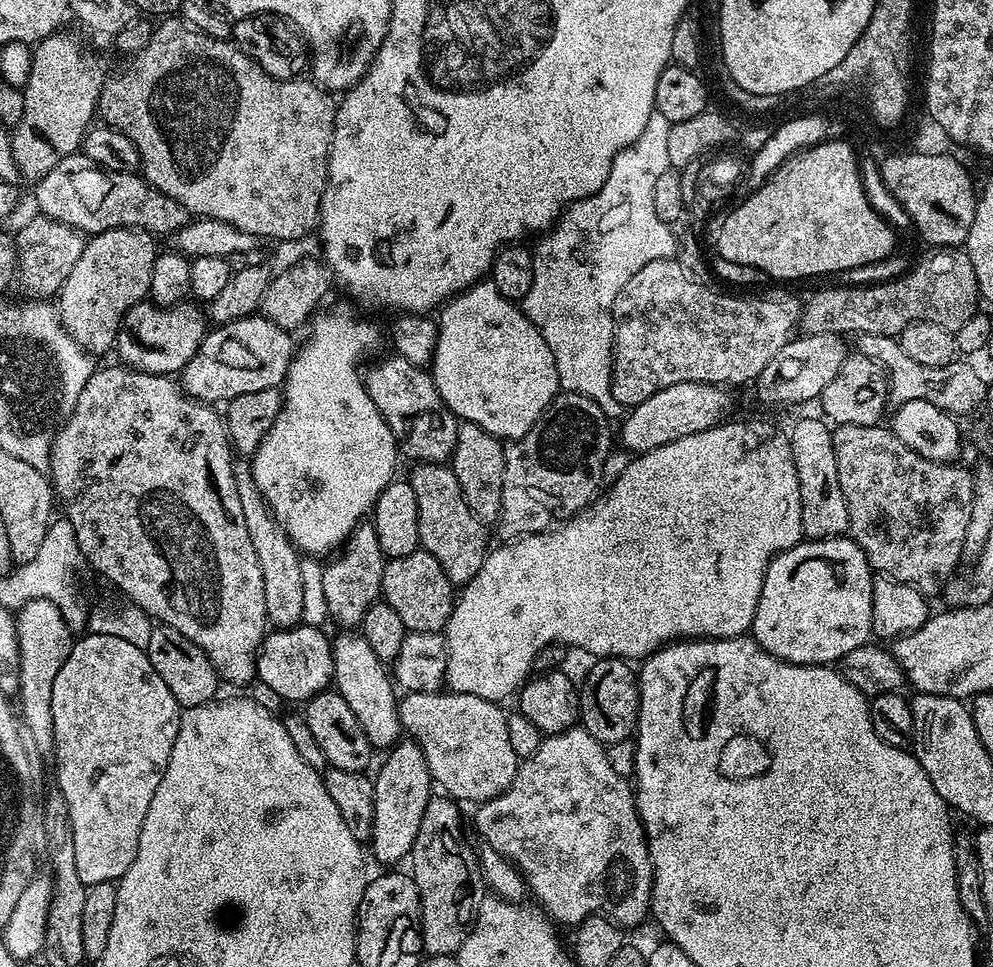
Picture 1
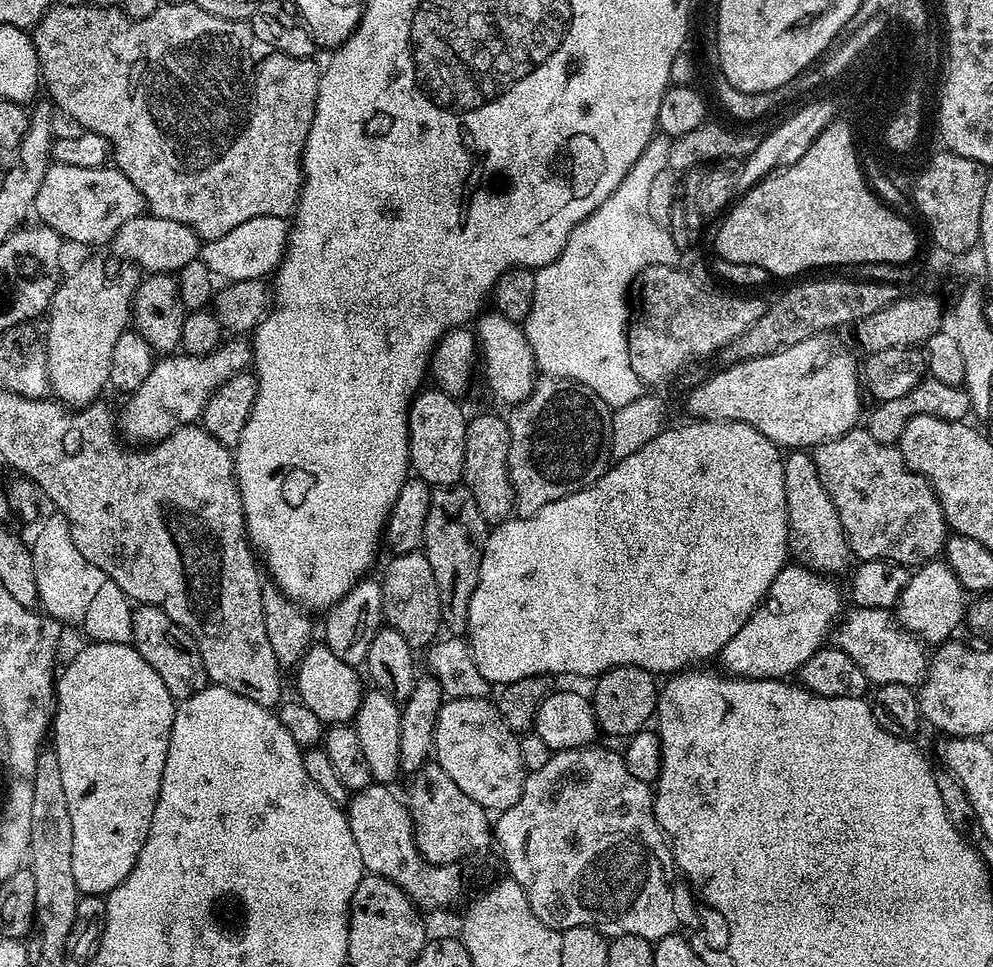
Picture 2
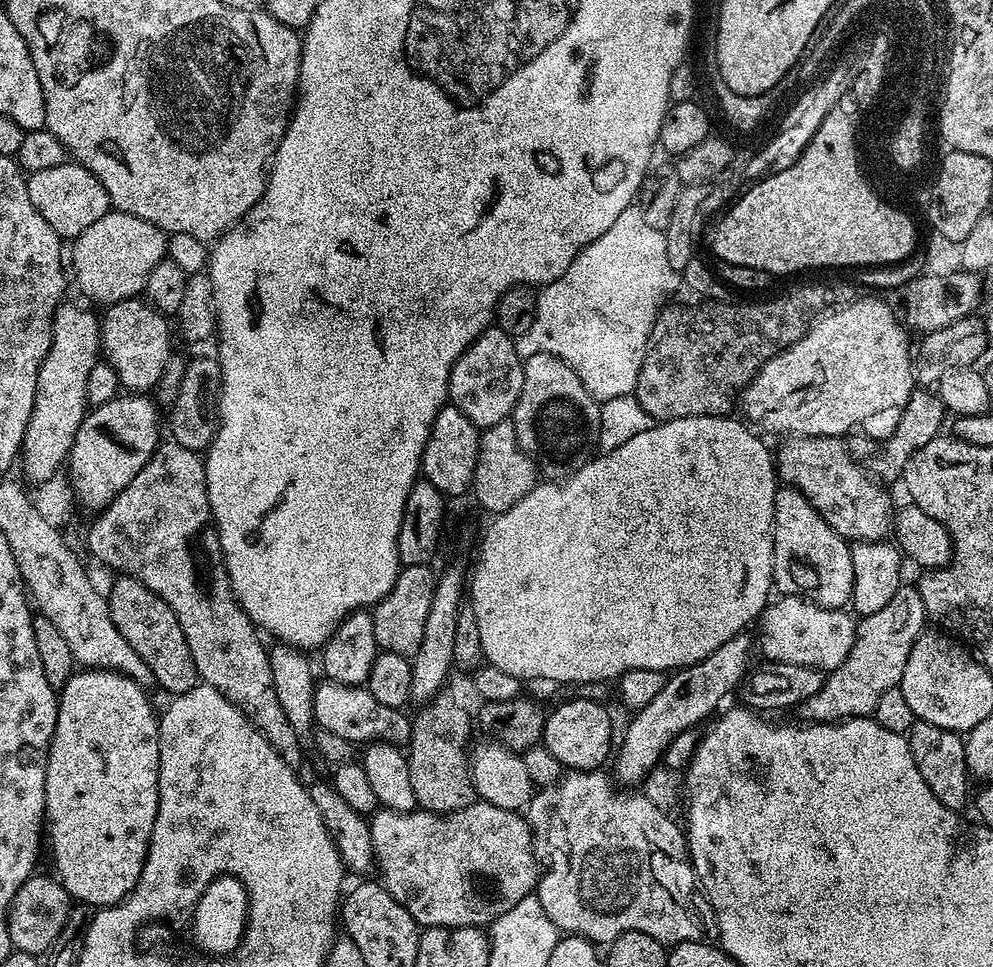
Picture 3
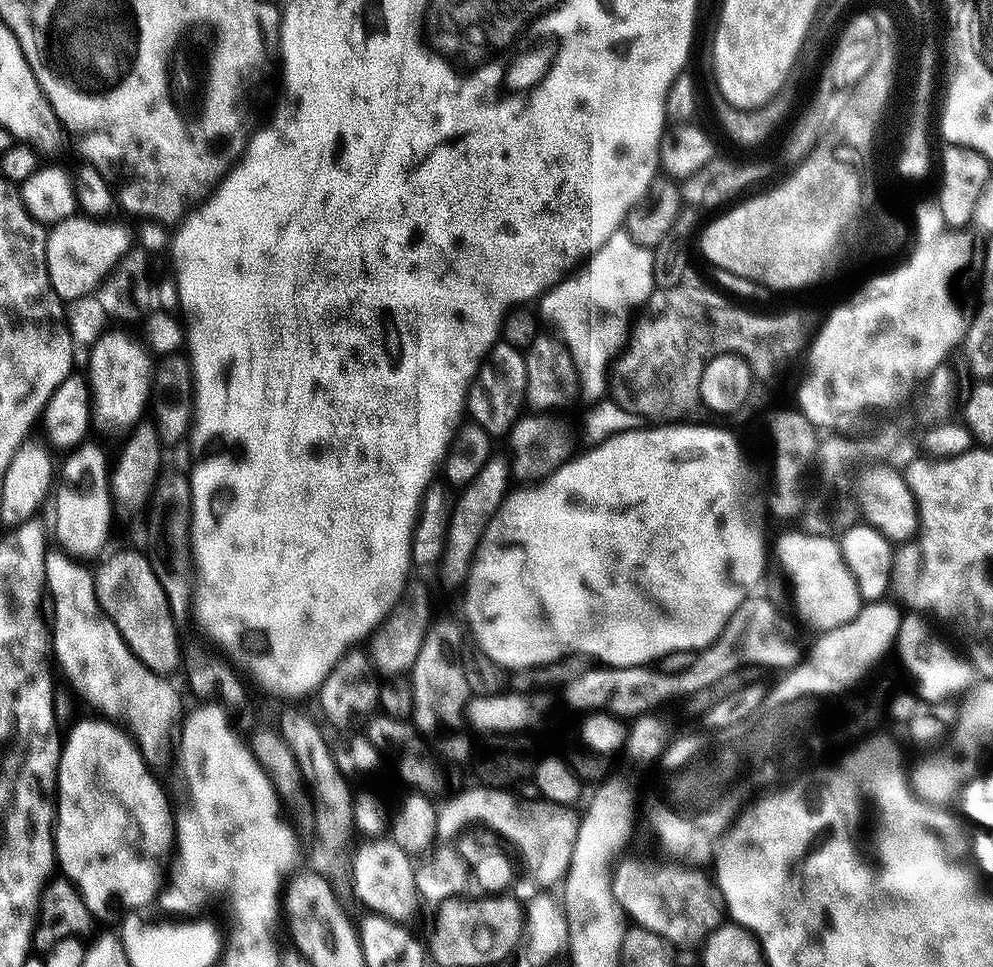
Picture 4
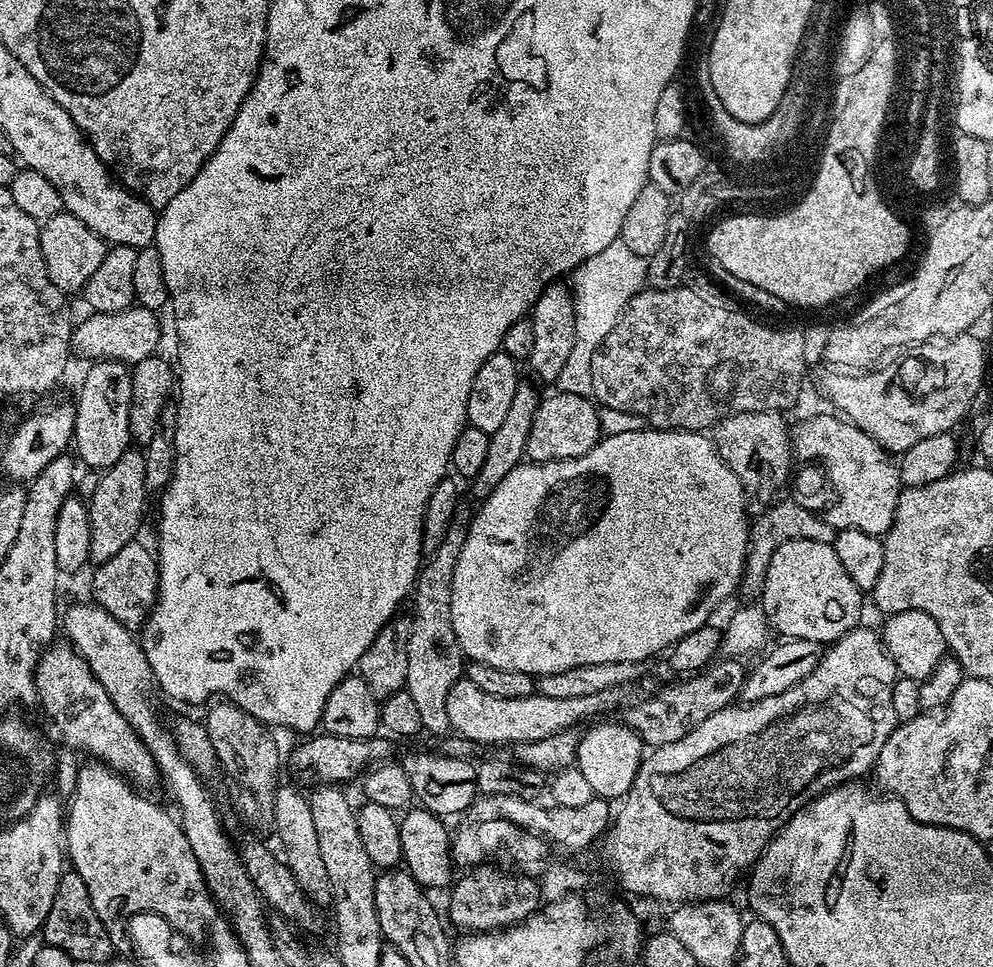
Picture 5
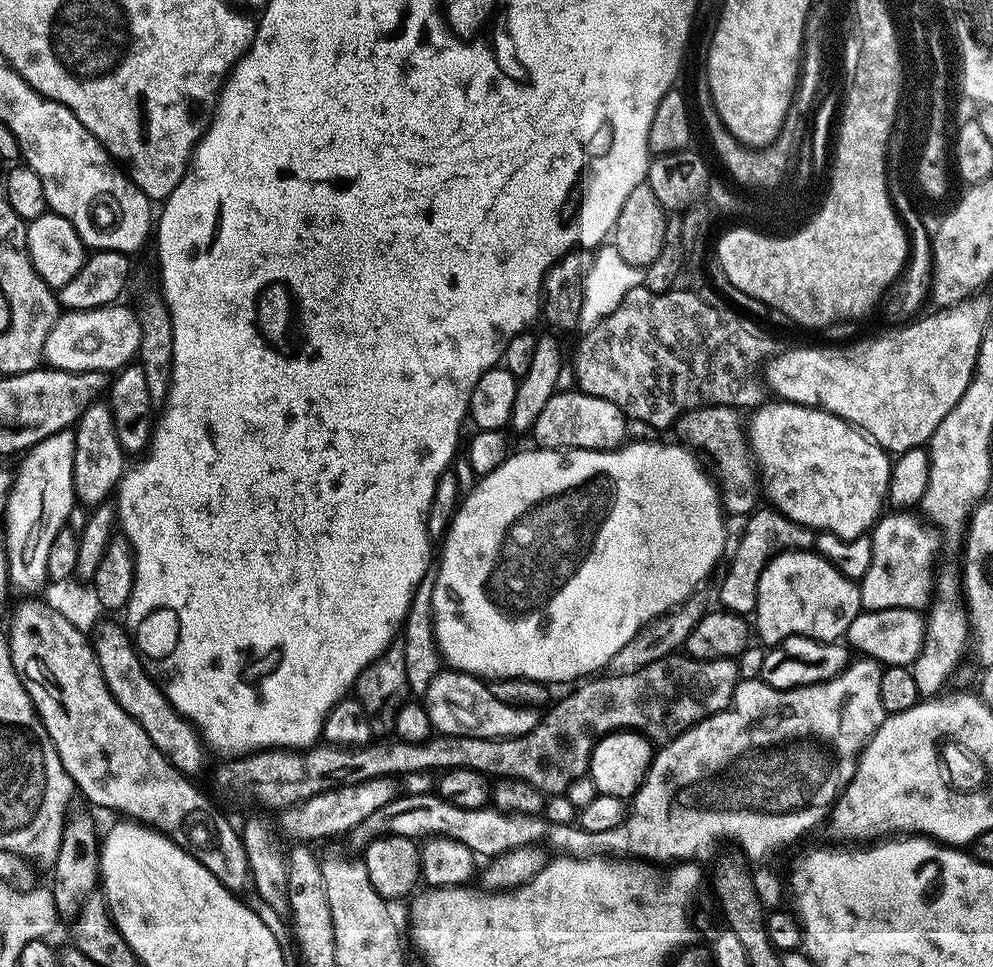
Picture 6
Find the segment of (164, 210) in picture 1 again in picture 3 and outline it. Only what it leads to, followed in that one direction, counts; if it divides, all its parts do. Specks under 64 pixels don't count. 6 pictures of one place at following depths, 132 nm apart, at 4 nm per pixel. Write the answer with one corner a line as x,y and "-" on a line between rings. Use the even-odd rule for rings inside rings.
66,162
50,170
38,170
27,177
30,202
50,222
50,226
61,238
75,238
86,226
98,222
110,210
108,195
98,182
96,175
75,162

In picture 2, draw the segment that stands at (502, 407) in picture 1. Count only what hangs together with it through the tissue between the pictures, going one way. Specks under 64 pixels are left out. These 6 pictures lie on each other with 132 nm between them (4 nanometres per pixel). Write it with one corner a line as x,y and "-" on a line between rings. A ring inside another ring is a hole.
492,310
479,317
474,331
478,337
478,352
482,357
482,376
484,372
484,384
489,394
500,404
521,404
530,395
532,385
538,379
534,354
530,350
530,342
524,337
523,327

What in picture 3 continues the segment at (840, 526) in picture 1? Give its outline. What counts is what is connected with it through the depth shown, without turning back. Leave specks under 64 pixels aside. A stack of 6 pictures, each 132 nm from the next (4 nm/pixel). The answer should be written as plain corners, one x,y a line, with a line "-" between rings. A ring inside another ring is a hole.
777,487
772,578
781,593
802,596
824,608
843,609
852,599
854,562
849,541
839,536
798,491
-
781,588
781,589
780,589
-
845,604
845,605
844,605

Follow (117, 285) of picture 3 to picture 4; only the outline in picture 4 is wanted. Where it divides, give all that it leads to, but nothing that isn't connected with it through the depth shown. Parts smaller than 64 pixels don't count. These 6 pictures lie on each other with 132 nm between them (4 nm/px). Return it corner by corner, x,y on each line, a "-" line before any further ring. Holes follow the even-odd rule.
77,214
51,225
47,229
48,246
46,260
50,270
50,280
61,300
69,302
83,296
93,295
116,271
124,256
132,251
134,247
134,232
131,232
126,225
115,224
114,221
108,219
112,218
93,218
87,214

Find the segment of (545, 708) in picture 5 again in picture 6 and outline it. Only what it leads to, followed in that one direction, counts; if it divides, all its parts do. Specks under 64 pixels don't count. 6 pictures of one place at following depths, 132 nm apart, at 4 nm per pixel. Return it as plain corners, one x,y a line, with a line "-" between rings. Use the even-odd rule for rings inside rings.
455,670
440,671
422,694
422,703
433,729
442,736
501,740
534,730
538,719
537,709
506,706
506,702
494,698
491,687
481,677

